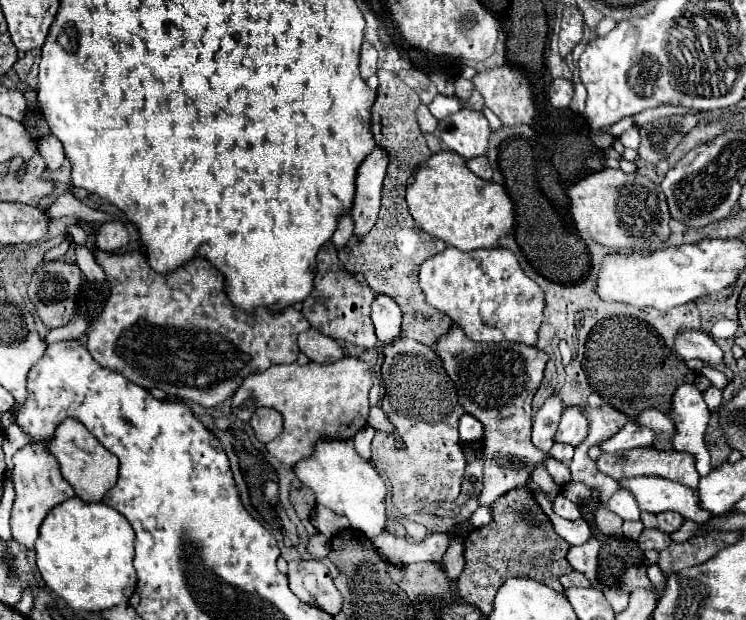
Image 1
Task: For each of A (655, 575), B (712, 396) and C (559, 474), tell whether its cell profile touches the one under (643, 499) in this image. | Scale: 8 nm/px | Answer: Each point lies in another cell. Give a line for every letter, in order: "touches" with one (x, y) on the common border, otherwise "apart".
A: apart
B: apart
C: apart

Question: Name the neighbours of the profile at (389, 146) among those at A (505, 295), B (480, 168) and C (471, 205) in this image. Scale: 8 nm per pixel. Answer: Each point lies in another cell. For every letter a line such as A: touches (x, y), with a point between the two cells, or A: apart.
A: touches (424, 293)
B: apart
C: touches (410, 212)

